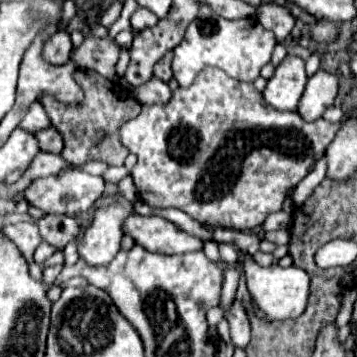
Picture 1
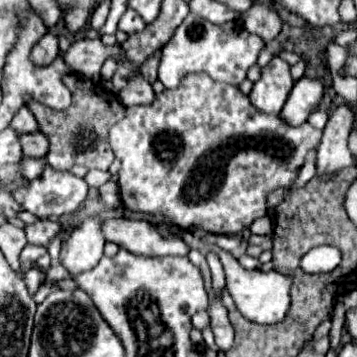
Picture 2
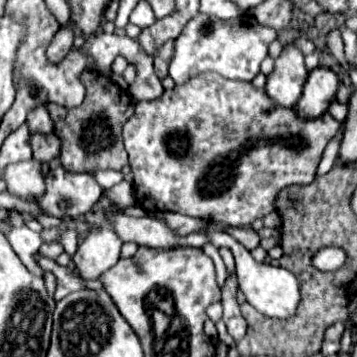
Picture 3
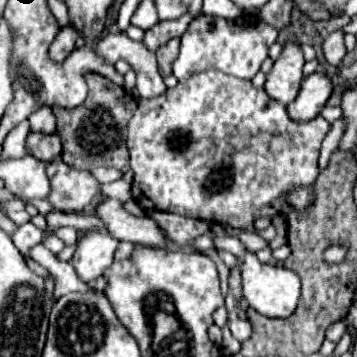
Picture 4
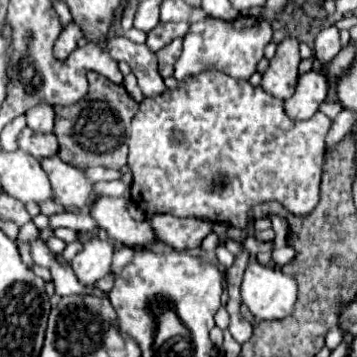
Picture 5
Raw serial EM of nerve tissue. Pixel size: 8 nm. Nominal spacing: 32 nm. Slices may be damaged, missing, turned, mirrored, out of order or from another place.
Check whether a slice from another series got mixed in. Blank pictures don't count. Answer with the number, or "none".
none

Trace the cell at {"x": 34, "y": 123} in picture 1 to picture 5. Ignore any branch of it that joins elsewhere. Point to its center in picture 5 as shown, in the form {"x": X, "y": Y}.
{"x": 41, "y": 118}

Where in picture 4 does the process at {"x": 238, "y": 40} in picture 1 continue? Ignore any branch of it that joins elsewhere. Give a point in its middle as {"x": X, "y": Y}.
{"x": 239, "y": 47}

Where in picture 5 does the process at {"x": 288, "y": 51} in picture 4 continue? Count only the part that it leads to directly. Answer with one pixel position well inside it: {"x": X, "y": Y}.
{"x": 280, "y": 80}

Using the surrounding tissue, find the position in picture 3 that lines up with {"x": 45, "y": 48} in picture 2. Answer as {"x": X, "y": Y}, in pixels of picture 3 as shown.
{"x": 59, "y": 44}

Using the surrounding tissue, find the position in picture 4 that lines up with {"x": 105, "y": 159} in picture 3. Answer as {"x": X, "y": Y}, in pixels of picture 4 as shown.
{"x": 107, "y": 157}

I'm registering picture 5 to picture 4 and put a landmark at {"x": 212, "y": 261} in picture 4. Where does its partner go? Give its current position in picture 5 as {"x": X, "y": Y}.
{"x": 213, "y": 263}

